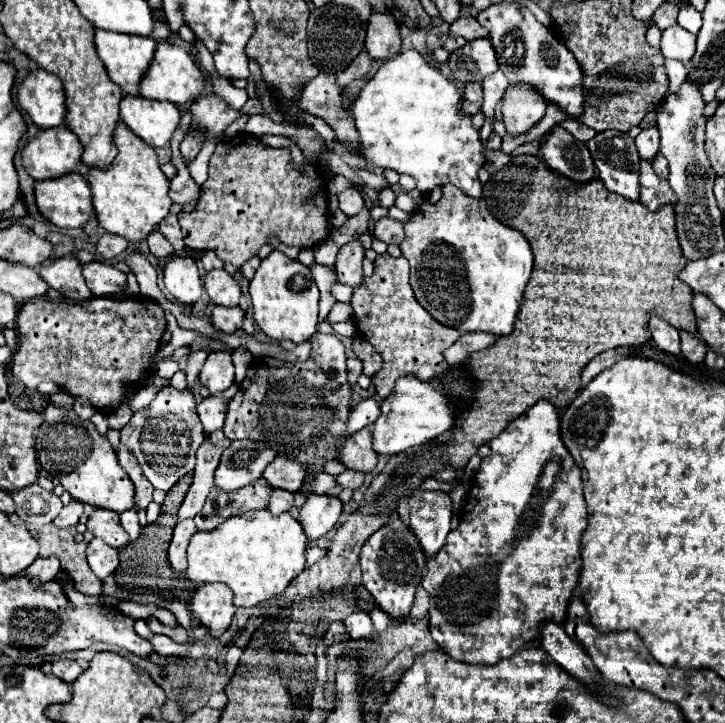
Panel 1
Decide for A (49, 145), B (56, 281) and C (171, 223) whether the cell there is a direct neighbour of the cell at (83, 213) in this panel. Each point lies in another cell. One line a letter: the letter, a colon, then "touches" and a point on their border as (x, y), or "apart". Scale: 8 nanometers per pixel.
A: touches (55, 178)
B: apart
C: apart

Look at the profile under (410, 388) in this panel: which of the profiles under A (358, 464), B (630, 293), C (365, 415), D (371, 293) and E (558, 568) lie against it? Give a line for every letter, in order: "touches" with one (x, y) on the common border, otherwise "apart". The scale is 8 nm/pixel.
A: touches (371, 441)
B: touches (454, 424)
C: touches (377, 418)
D: touches (406, 375)
E: apart

